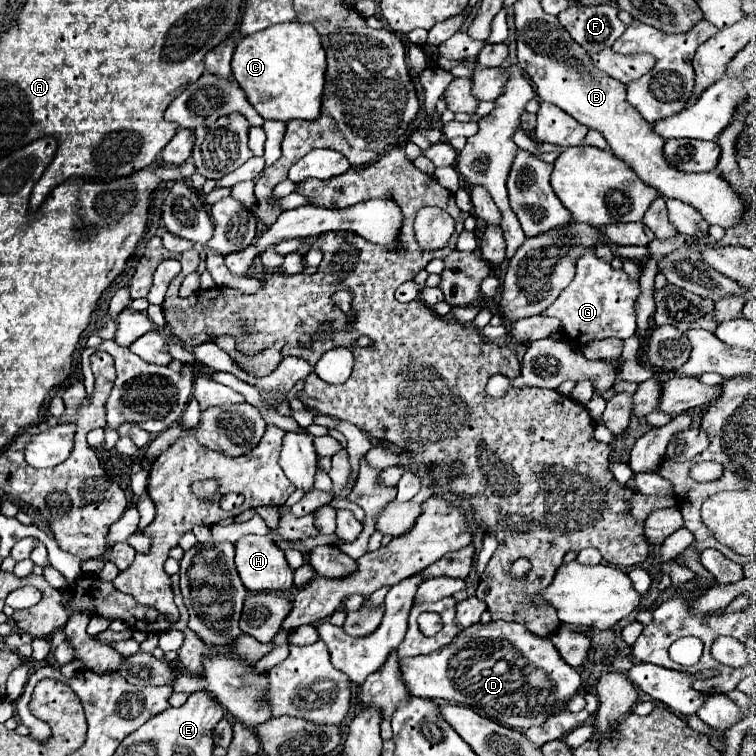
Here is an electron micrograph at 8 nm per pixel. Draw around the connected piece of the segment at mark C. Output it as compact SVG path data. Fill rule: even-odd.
M300 22L274 24L252 36L244 36L232 58L232 74L236 82L264 120L316 120L320 116L324 72L326 54L320 36L312 24Z

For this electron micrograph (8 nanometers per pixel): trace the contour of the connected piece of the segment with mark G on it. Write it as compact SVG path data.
M584 250L584 254L576 260L576 278L542 314L558 318L562 322L560 328L564 336L576 346L584 346L592 340L604 340L610 336L626 340L636 332L634 302L638 294L638 284L632 282L624 270L612 268L612 264L598 258L594 250Z

